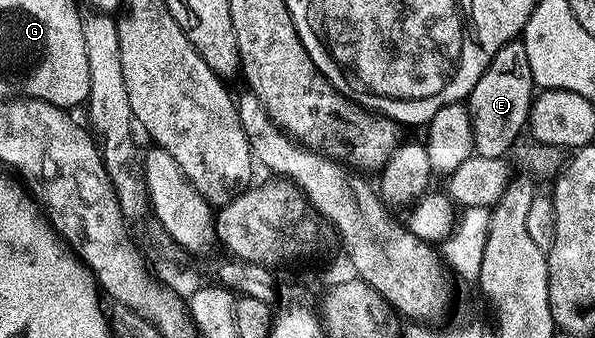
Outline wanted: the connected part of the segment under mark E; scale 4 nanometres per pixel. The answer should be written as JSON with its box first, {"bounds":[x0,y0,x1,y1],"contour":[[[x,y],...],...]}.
{"bounds":[467,39,535,157],"contour":[[[521,39],[508,41],[495,59],[491,59],[487,71],[483,71],[467,98],[469,127],[473,133],[472,152],[478,157],[505,157],[517,136],[526,132],[534,96],[535,84],[524,43]]]}

